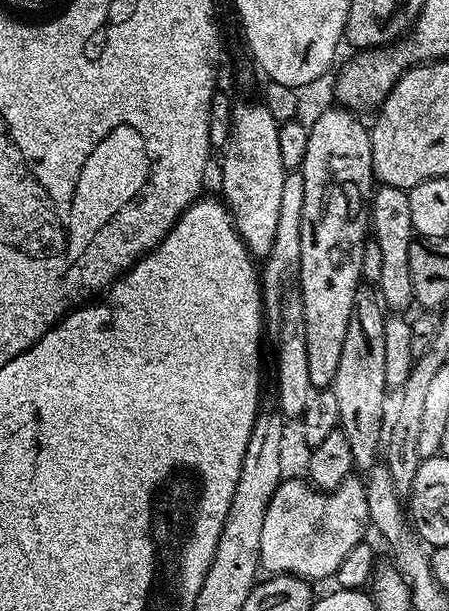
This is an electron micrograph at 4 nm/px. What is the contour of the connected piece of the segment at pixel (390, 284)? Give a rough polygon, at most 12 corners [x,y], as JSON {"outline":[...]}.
{"outline":[[379,186],[368,207],[380,245],[381,302],[414,298],[408,249],[416,239],[406,192]]}

